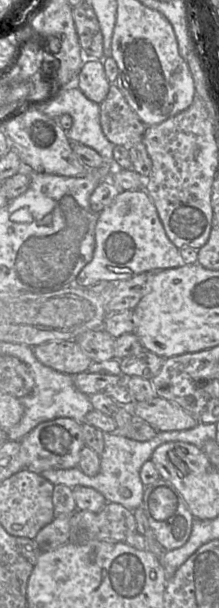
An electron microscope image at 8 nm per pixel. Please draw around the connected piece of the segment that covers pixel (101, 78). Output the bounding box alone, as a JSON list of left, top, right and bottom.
[78,59,110,104]

